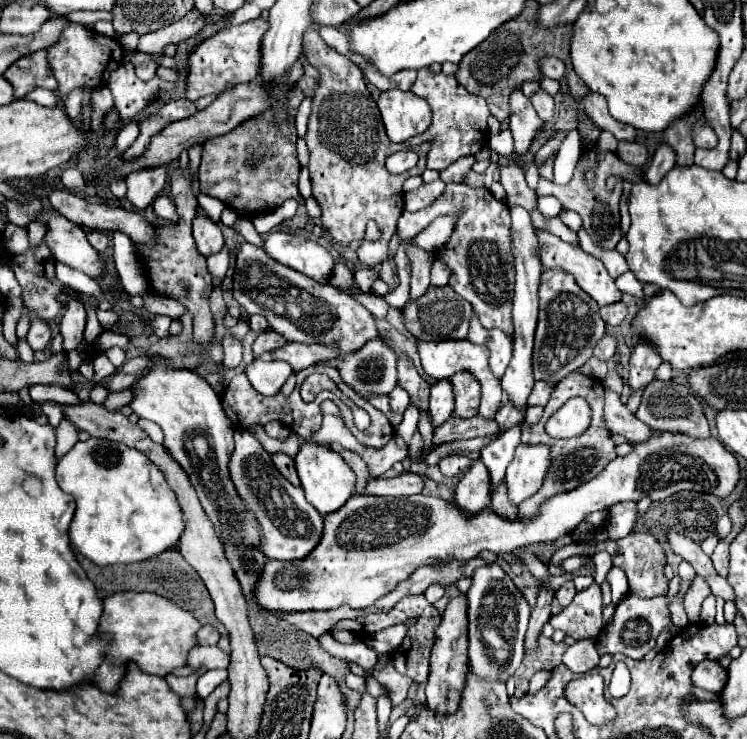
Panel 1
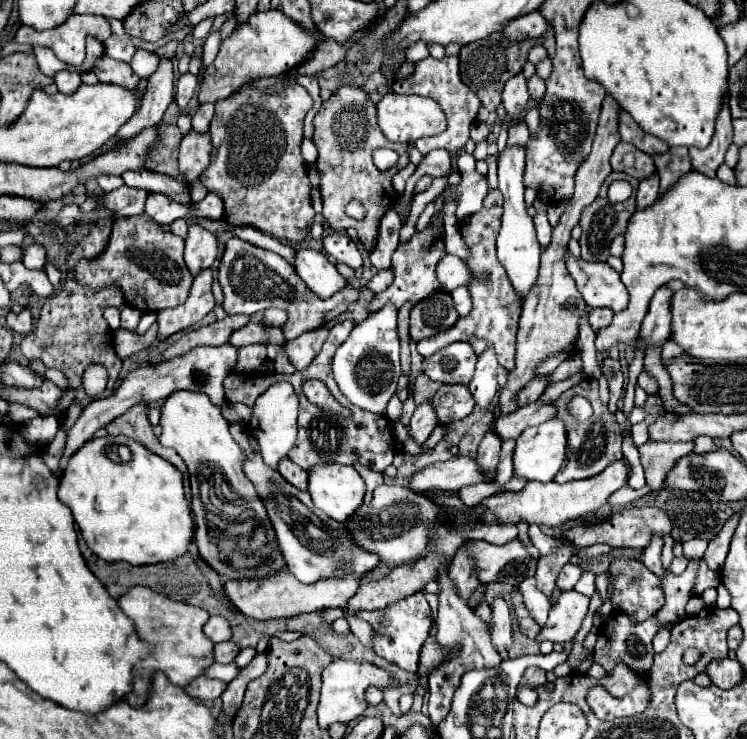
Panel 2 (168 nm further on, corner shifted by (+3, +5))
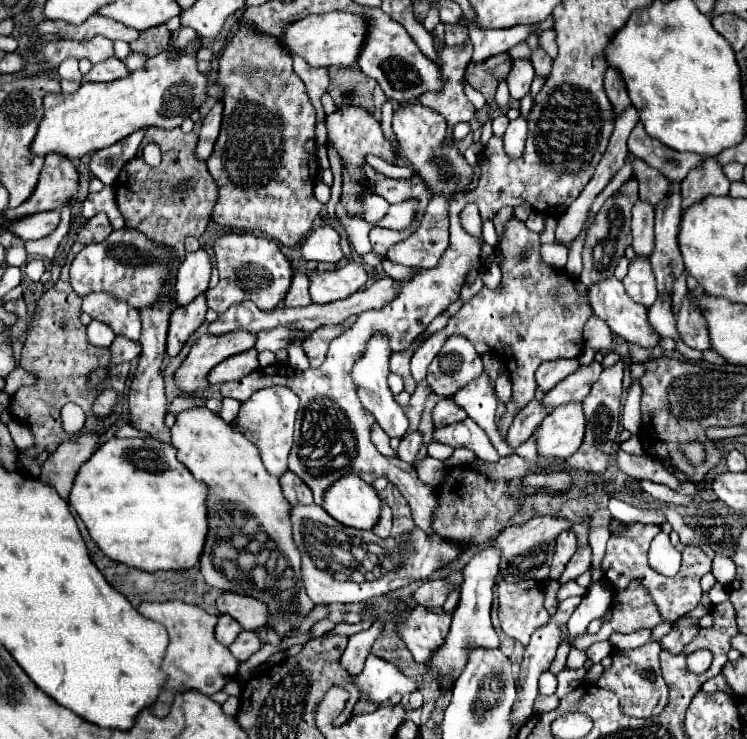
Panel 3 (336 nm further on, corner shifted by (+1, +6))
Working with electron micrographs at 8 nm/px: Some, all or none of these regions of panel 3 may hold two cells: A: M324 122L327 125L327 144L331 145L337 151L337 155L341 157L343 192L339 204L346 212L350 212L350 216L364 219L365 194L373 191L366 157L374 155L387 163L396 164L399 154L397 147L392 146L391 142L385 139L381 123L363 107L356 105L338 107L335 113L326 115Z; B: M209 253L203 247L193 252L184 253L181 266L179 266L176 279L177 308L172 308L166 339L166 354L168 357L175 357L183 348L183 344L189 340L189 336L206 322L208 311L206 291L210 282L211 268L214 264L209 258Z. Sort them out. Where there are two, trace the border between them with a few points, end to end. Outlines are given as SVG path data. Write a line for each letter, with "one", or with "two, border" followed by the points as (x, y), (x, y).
A: one
B: two, border (205, 292), (199, 292), (189, 302), (178, 306)

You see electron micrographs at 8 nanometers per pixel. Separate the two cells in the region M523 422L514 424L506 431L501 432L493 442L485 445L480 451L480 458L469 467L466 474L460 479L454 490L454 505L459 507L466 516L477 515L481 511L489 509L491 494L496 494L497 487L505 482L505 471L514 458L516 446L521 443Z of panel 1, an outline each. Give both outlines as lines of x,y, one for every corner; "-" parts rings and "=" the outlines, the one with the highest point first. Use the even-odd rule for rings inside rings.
523,422
514,424
501,432
493,442
485,445
480,451
480,458
487,467
490,477
491,494
496,494
497,487
505,482
505,471
514,458
516,446
521,443
=
481,459
473,462
455,486
454,505
459,507
466,516
477,515
489,509
491,503
490,477

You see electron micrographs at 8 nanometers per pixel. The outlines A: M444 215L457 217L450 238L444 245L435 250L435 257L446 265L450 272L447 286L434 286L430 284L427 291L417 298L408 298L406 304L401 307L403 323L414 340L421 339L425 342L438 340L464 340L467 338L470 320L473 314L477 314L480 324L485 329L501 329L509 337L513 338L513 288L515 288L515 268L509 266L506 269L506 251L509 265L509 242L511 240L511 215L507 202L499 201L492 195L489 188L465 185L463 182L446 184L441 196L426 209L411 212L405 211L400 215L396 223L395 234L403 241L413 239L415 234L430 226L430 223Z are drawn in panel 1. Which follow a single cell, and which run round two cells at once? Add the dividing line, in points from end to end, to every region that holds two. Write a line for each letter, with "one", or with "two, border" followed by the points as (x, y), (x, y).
A: two, border (447, 286), (465, 298), (470, 303), (474, 312)

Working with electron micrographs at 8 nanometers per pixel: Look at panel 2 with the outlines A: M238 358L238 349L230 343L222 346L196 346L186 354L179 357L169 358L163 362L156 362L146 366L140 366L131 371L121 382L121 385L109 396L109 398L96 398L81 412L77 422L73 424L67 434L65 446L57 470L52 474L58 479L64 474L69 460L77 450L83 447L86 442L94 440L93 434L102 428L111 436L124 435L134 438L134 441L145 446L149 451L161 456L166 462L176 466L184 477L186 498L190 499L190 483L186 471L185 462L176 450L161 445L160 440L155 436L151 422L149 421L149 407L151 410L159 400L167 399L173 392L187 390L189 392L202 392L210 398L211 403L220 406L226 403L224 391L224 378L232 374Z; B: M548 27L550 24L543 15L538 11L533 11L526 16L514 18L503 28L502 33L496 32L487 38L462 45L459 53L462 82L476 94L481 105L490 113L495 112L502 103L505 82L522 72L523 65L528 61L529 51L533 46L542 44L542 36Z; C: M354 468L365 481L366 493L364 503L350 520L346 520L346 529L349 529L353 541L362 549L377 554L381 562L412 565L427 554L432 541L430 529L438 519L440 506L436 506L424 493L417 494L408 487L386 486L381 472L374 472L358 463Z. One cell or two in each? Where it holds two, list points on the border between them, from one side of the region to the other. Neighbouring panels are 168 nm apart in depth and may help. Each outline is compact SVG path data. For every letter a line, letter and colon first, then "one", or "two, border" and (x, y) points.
A: two, border (148, 407), (144, 402), (135, 402), (115, 417), (106, 427)
B: two, border (501, 34), (517, 42), (523, 38), (541, 38)
C: two, border (383, 484), (379, 485), (373, 491), (369, 501), (364, 503)

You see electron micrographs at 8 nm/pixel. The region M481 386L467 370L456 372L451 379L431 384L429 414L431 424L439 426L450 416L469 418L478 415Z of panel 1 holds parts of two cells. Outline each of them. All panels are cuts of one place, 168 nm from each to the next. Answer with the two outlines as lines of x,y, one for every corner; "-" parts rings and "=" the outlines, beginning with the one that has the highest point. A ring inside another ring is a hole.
467,370
456,372
449,382
453,386
454,408
456,418
469,418
478,415
481,403
481,386
=
449,379
431,384
429,391
429,414
431,424
439,426
453,416
454,394
452,383

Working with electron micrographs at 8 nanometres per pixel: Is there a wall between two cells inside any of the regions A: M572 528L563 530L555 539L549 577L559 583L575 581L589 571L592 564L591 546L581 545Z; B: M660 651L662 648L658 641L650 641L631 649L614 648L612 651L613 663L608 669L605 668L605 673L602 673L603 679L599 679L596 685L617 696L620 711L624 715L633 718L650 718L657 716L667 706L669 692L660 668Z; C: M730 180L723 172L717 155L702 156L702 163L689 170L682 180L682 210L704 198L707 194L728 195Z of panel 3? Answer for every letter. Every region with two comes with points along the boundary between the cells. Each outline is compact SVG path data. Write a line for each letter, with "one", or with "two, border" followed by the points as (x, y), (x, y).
A: two, border (579, 545), (566, 562), (558, 580)
B: one
C: one

